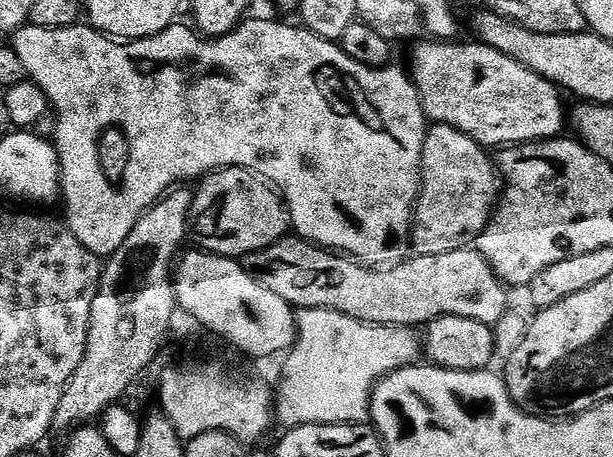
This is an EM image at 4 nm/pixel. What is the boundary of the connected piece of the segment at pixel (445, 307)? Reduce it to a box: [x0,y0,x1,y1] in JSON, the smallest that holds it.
[242,236,509,328]

